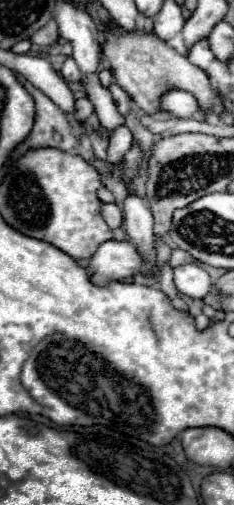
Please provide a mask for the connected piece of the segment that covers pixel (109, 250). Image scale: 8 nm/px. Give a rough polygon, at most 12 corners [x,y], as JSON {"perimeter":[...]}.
{"perimeter":[[125,240],[103,242],[89,262],[91,282],[105,286],[149,270]]}

